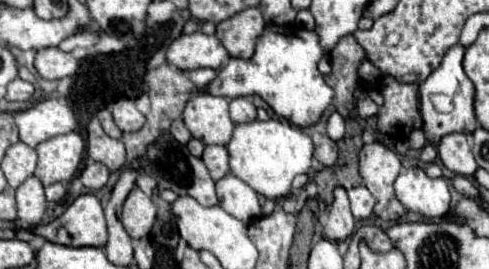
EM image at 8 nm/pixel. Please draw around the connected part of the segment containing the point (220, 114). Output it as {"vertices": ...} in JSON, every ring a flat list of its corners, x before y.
{"vertices":[[193,94,183,110,183,120,193,138,203,144,229,144,235,124,229,118,229,100,211,94]]}

